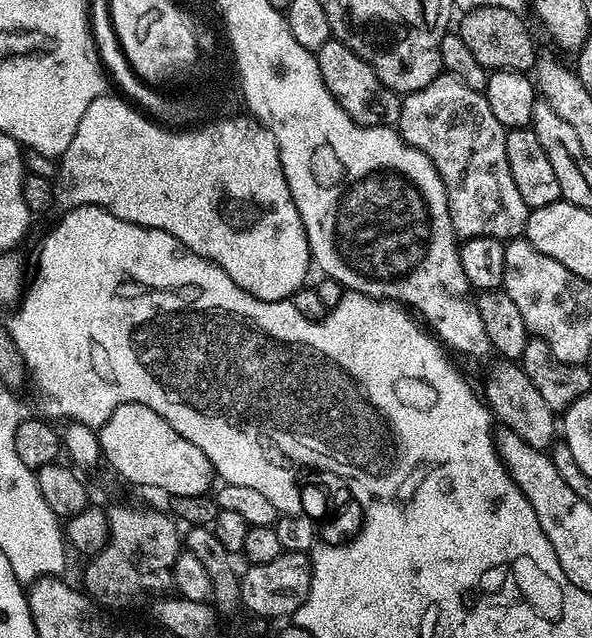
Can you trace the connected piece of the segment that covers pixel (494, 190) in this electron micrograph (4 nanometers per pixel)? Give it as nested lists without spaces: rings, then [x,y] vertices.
[[[442,72],[441,76],[434,79],[431,83],[427,83],[427,87],[423,87],[414,93],[406,93],[401,97],[401,110],[399,111],[399,119],[397,120],[395,128],[407,145],[415,147],[419,151],[423,151],[423,155],[427,155],[427,159],[431,159],[435,171],[443,179],[443,187],[445,188],[447,207],[451,215],[453,231],[457,234],[458,238],[494,237],[500,241],[507,242],[520,238],[522,234],[524,234],[525,224],[527,223],[531,210],[523,203],[523,199],[515,187],[515,179],[511,179],[511,167],[507,167],[507,143],[505,142],[507,130],[505,126],[499,123],[499,119],[495,119],[495,115],[492,113],[484,93],[471,91],[471,87],[467,87],[467,83],[455,79],[450,73]]]

